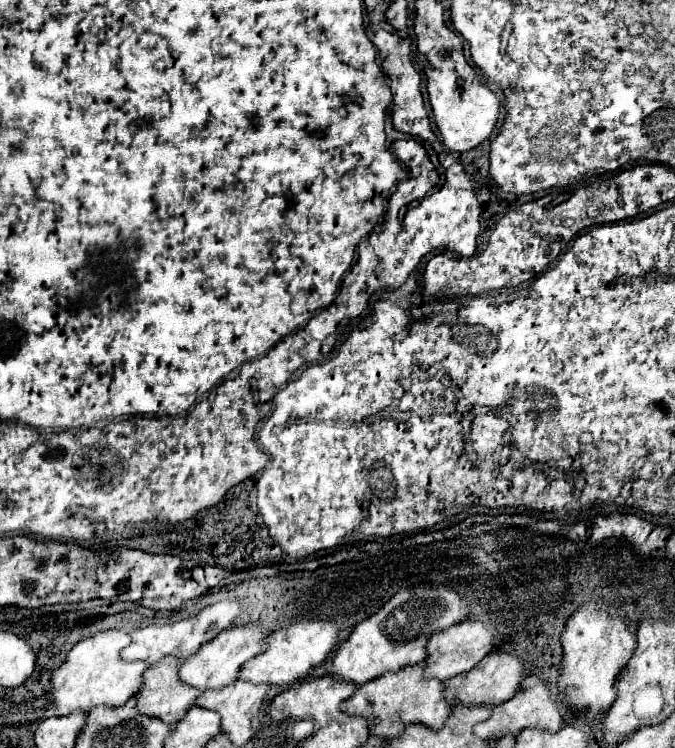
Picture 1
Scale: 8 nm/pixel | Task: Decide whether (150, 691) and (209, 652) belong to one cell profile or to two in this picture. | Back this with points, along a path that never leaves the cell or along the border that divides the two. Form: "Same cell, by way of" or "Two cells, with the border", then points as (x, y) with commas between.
Two cells, with the border (183, 660), (183, 665), (180, 667), (179, 672), (180, 679), (184, 680), (188, 685), (198, 687), (198, 689), (201, 689), (203, 692)

